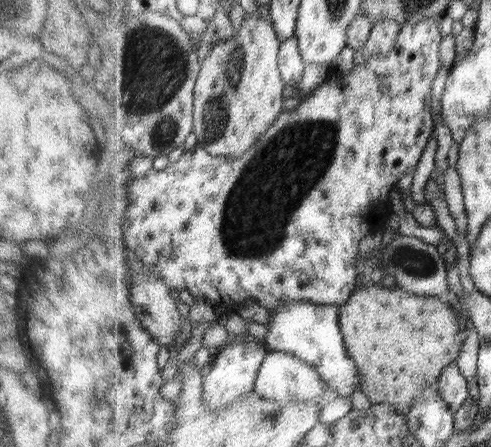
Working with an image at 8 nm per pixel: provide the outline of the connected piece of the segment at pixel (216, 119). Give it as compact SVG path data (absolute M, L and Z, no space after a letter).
M255 10L254 15L244 15L243 22L237 30L234 30L232 39L223 43L217 41L211 45L211 54L206 56L205 62L202 63L194 92L196 145L204 145L213 156L237 159L256 146L258 140L280 118L281 108L283 108L283 94L289 92L280 71L281 43L270 16L265 20Z

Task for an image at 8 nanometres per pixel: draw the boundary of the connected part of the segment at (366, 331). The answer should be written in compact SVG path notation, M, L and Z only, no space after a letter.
M365 284L340 307L341 330L348 353L359 370L359 389L372 405L389 404L407 415L429 384L436 385L443 371L457 362L464 347L459 316L438 296L410 293L401 285Z

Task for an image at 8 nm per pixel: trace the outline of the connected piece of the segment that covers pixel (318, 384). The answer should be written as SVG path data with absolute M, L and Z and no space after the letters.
M271 350L265 358L264 364L261 365L255 392L266 400L273 400L281 404L299 401L319 405L323 400L325 382L319 372L303 360L289 353Z

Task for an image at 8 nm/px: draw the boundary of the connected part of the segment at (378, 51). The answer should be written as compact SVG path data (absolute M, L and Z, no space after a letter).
M381 19L373 26L366 45L357 54L366 56L387 56L393 49L401 31L402 24L394 19Z

